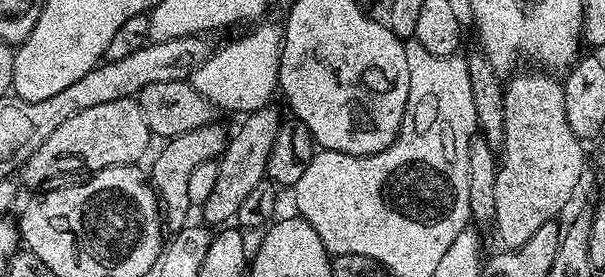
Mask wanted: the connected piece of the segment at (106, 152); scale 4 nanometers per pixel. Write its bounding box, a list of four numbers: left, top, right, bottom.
[22,99,150,189]

